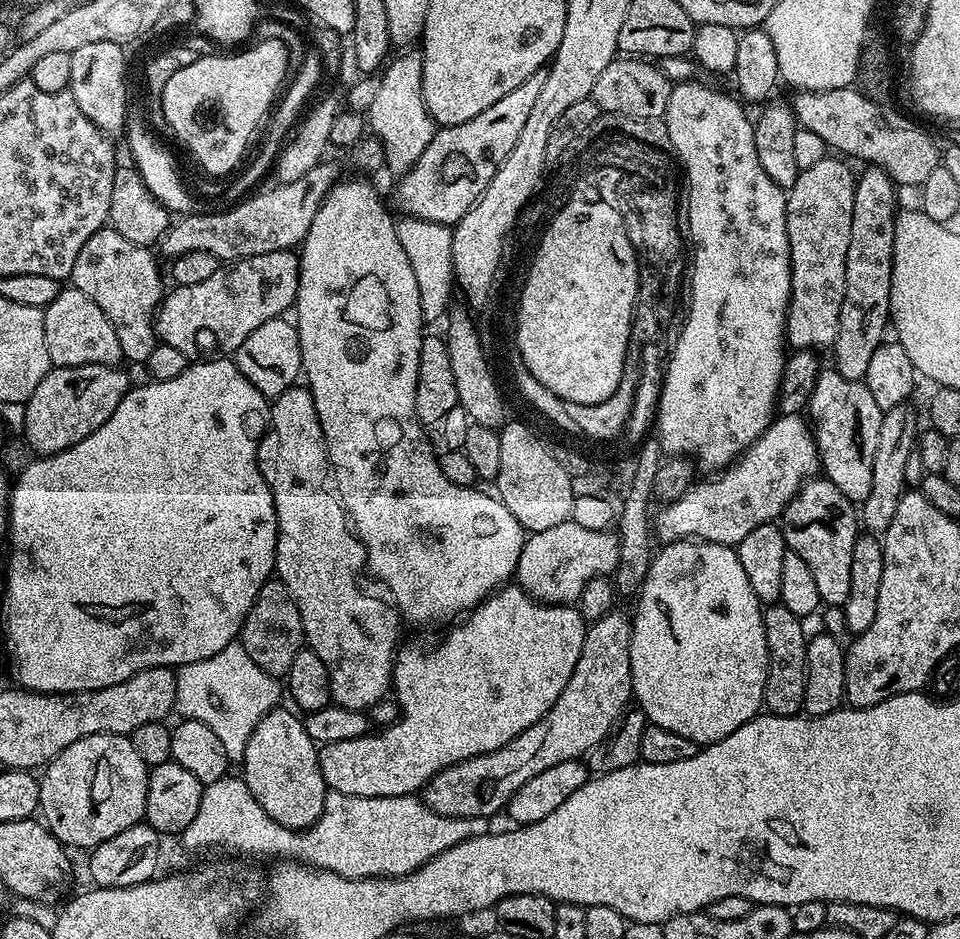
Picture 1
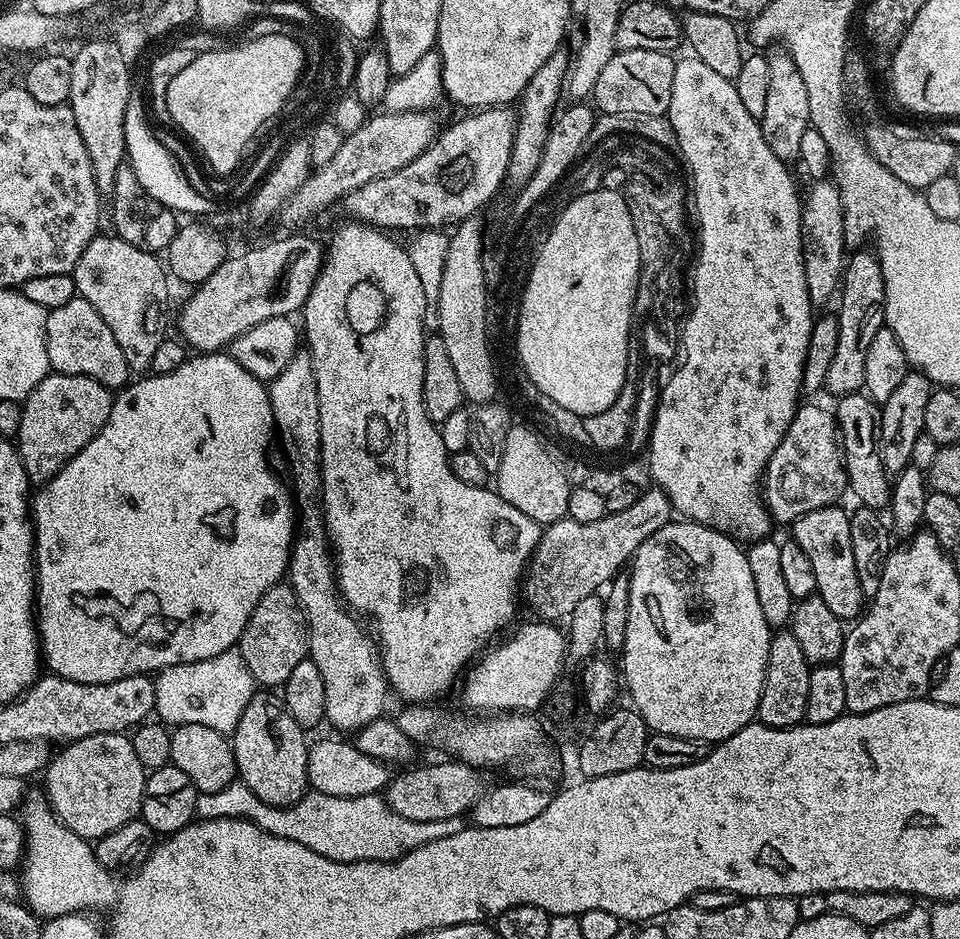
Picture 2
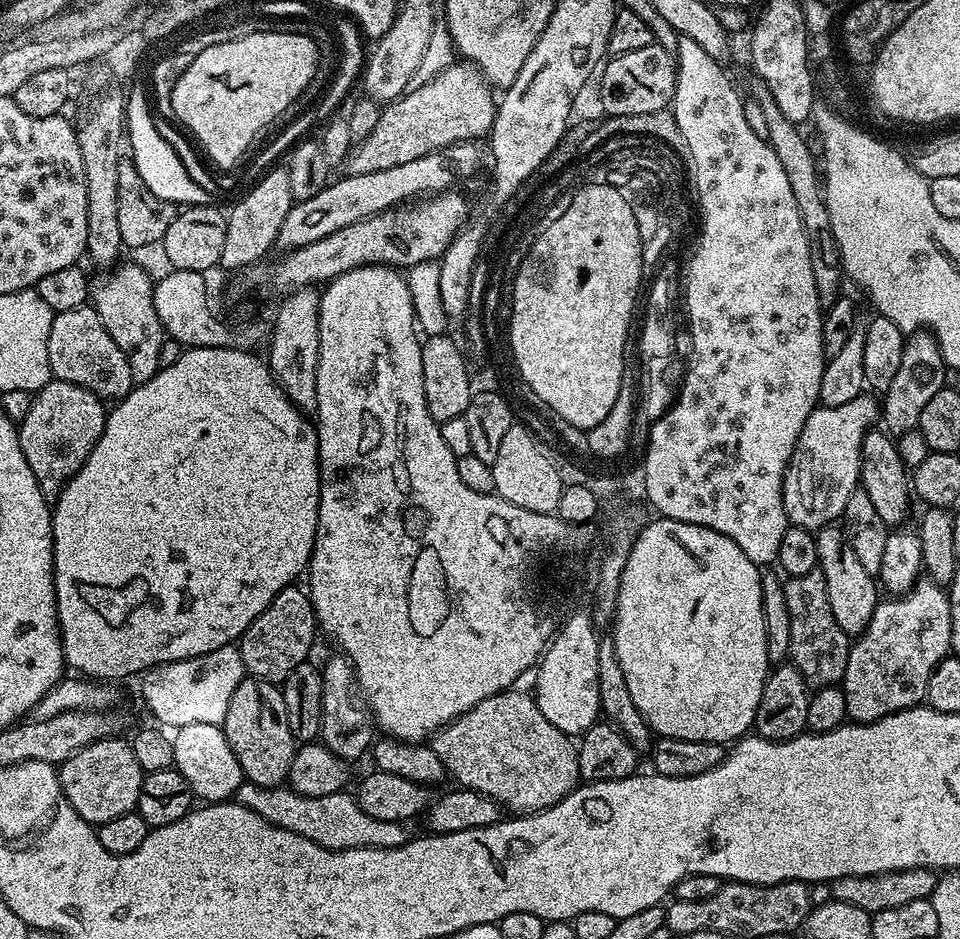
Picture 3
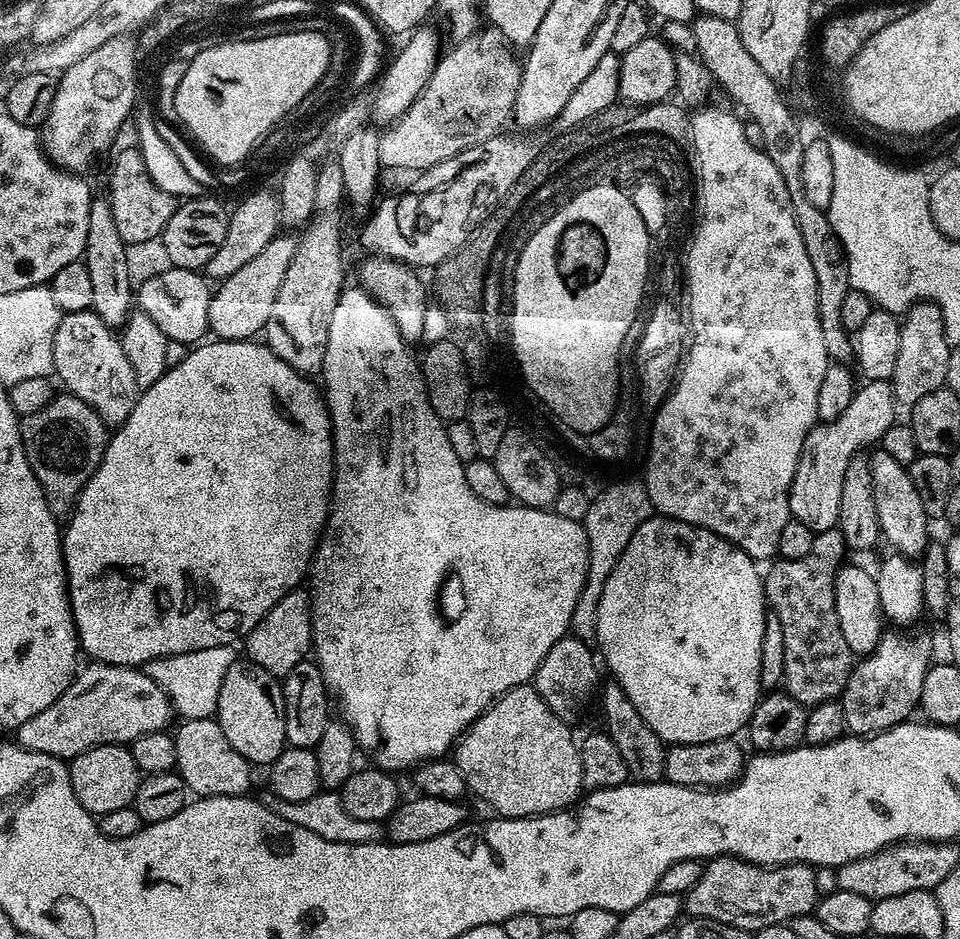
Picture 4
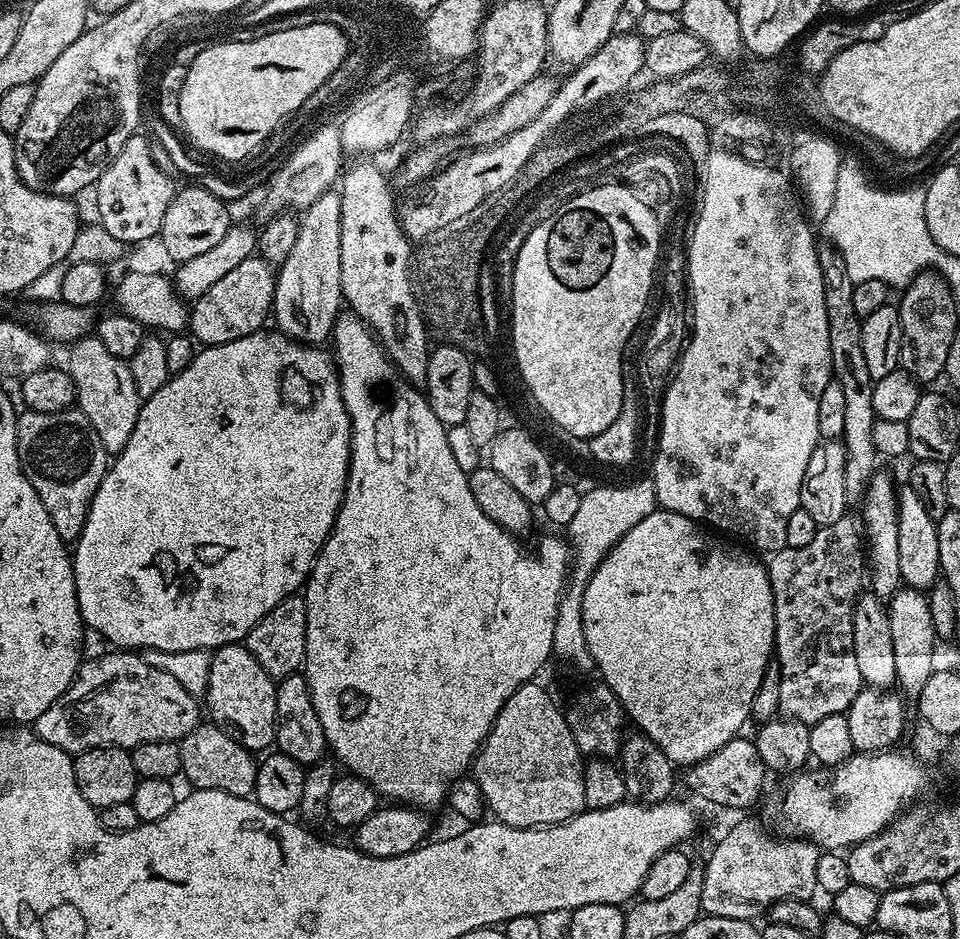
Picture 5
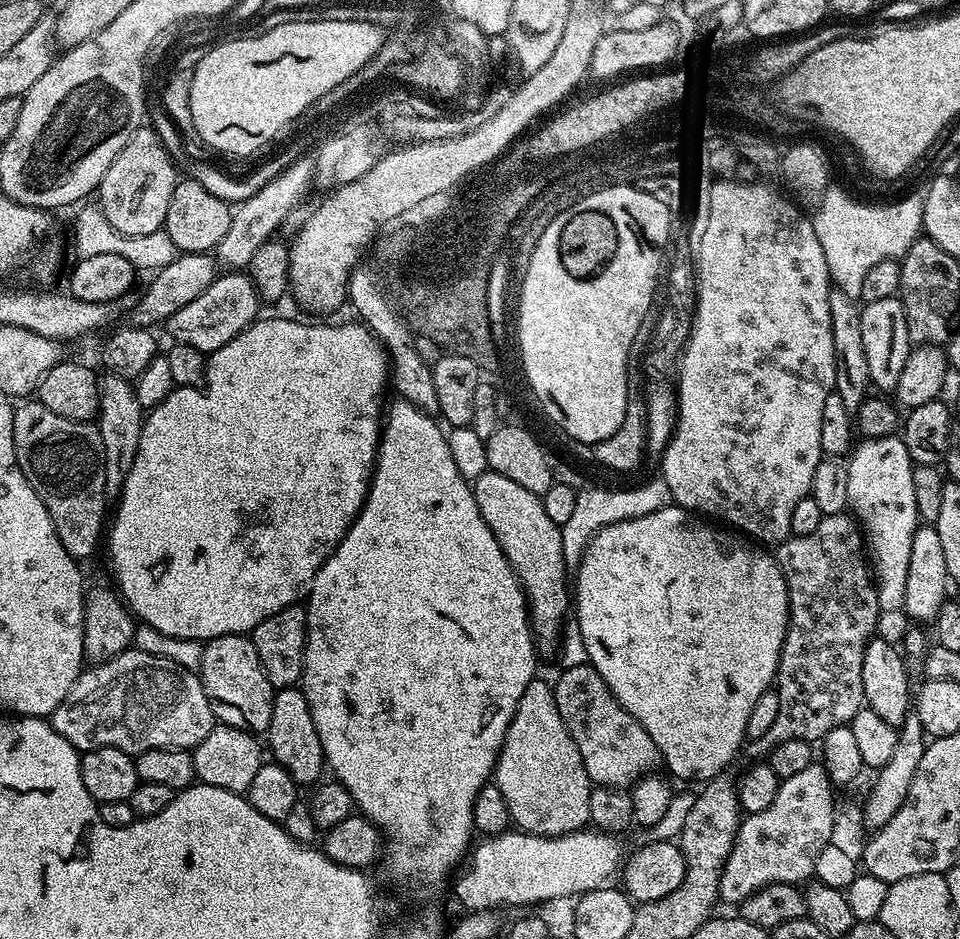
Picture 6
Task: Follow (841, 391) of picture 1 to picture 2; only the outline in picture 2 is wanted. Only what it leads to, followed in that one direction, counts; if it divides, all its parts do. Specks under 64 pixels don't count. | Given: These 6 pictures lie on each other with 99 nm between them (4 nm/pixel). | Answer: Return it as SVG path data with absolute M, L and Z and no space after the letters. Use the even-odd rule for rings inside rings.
M863 391L839 397L835 403L834 415L842 449L842 463L848 475L851 495L856 495L860 499L859 503L865 508L887 509L892 496L893 481L890 479L888 471L882 466L878 447L880 435L878 405Z

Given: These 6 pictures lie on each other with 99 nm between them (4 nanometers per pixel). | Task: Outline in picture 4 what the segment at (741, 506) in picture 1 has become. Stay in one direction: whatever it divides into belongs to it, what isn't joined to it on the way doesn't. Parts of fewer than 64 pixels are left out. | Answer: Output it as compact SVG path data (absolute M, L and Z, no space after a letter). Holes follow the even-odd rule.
M869 380L857 387L854 398L850 398L850 406L846 406L845 412L838 414L836 420L817 423L816 427L810 430L802 454L798 458L794 482L788 495L792 519L810 526L810 530L814 533L825 532L839 525L838 506L842 506L842 481L846 479L846 466L850 466L853 456L865 451L864 447L867 444L879 445L886 430L890 430L890 426L897 423L896 411L898 405L892 393L891 383L887 380Z

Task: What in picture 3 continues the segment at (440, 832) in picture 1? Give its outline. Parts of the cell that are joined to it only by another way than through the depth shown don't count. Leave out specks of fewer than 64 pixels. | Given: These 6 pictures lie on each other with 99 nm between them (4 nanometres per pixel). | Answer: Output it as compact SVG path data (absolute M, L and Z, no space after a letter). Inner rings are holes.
M243 783L236 791L235 803L254 810L266 822L279 828L302 834L318 846L330 848L333 852L343 852L346 848L393 848L402 846L410 839L405 825L401 822L382 822L382 818L372 818L362 810L355 795L347 791L326 794L322 798L310 798L292 791L287 786L263 788L257 784Z

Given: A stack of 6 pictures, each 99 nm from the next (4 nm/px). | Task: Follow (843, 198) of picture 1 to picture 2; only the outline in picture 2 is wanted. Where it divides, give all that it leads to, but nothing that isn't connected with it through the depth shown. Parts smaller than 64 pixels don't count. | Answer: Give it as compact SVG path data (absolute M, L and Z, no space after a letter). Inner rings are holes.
M825 178L803 193L800 205L800 224L804 227L804 269L806 286L813 305L820 306L837 295L844 275L846 245L844 243L844 203L835 183Z

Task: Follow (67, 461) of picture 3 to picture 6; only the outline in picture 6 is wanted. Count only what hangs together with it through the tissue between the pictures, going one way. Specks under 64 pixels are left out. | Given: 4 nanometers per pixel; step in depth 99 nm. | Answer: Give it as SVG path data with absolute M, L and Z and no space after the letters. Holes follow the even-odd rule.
M20 402L15 405L12 413L12 429L16 461L22 474L26 474L26 482L30 482L38 498L42 498L42 506L46 506L46 514L50 514L50 522L54 522L54 530L62 546L66 546L66 554L70 554L78 562L84 562L87 556L95 554L99 544L101 547L106 532L106 458L99 427L92 422L62 418L62 414L54 414L54 410L39 402Z

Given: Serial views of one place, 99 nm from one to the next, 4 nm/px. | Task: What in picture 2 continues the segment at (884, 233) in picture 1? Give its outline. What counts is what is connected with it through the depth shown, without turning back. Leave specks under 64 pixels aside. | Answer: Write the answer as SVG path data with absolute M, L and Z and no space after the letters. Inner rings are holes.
M856 250L853 254L851 253L850 259L844 265L844 275L842 277L842 283L838 289L839 296L838 301L840 300L840 312L837 311L835 313L836 321L838 322L838 326L840 329L838 330L838 350L834 354L834 358L830 361L830 371L826 374L826 382L824 383L825 389L830 393L833 392L833 397L839 398L842 396L849 396L852 392L858 392L863 389L864 379L866 378L866 350L870 346L870 338L874 338L874 334L876 333L876 329L885 327L884 322L884 303L886 302L886 282L882 278L882 266L878 262L878 258L876 257L875 251L867 250L868 252L860 252L864 250Z

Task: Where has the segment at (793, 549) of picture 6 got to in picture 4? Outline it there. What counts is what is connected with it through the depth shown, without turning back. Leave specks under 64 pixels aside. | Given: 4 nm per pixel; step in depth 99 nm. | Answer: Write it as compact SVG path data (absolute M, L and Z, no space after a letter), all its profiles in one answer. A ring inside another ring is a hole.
M834 527L816 533L814 547L806 558L777 559L771 565L773 568L763 573L767 607L771 615L782 622L782 634L785 634L786 666L782 688L805 706L837 699L854 667L854 653L846 646L846 638L842 638L834 596L836 575L846 560L844 552L846 541L839 527Z

